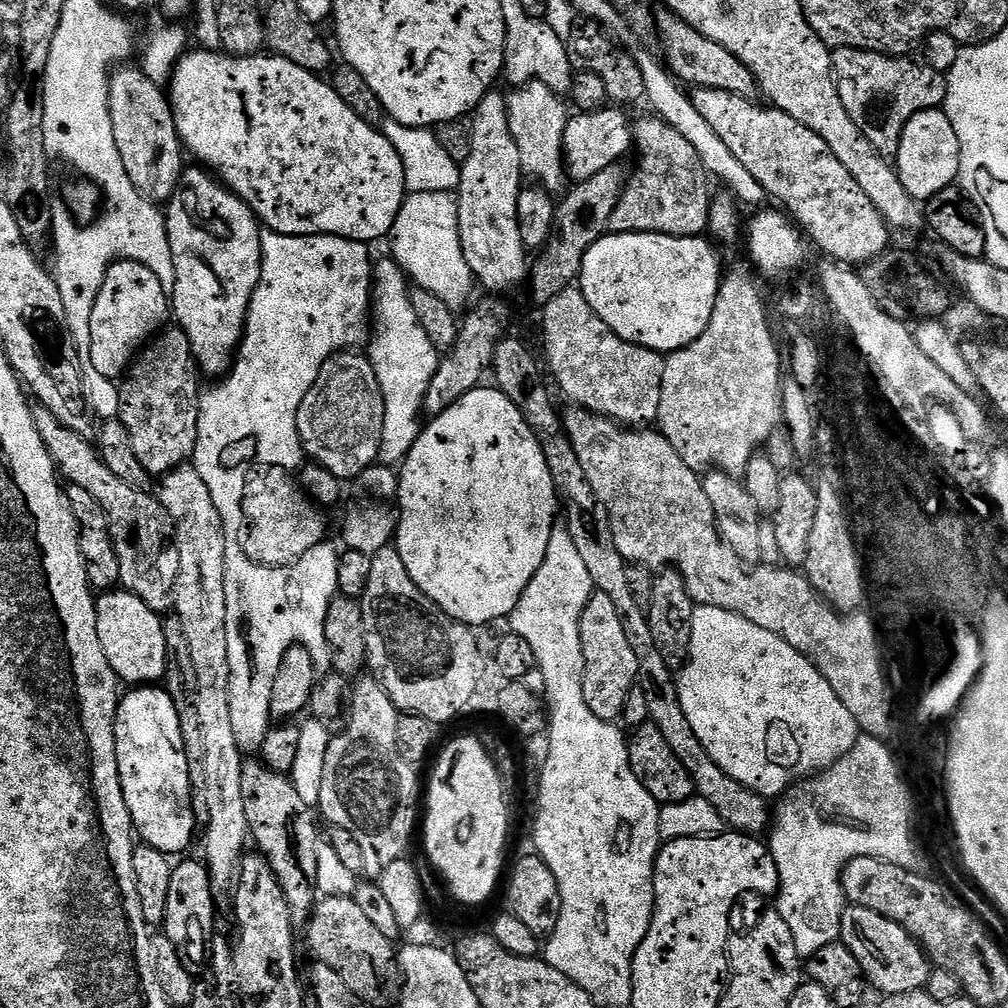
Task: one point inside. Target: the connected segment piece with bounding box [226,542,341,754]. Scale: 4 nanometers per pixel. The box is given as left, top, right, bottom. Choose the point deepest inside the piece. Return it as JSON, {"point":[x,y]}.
{"point":[268,610]}

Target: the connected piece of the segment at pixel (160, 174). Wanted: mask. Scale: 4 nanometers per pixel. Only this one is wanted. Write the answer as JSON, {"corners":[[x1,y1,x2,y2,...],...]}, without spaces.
{"corners":[[128,66,117,67,109,82,114,142,118,146,118,154,122,154,122,166,126,166,126,174,130,174,130,182,134,182,137,190,150,201,167,202,175,194,186,167,172,105,165,89,154,83,139,67,124,67]]}

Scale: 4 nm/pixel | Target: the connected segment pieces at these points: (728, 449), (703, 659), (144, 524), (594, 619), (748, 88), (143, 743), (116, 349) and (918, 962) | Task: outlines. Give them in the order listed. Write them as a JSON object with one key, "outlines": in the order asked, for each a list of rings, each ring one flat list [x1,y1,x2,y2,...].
{"outlines":[[[732,272,723,277,718,290,718,298,714,302,714,314,710,318,710,326,692,343,685,348,679,348,665,359,664,373,662,374,662,402,658,406,658,431,678,450,682,462,686,462,697,470,719,470,727,472,730,476,743,477,746,466,757,455,759,446,767,445,770,434,781,423,781,394,780,394,780,364,778,350,775,349,774,339,771,338,770,330,767,328,767,316,764,313,765,297,760,297,756,284,744,272]],[[714,606,697,607,692,619,692,641,688,659,679,669,676,685,678,686,678,698,682,702,682,710,686,710,686,718,690,718,690,726,694,734,698,734,698,742,706,746,706,754,710,754,710,758,714,758,714,762,722,766,726,774,730,774,730,778,742,782,742,786,746,786,750,791,765,798,783,797,791,785,817,772,824,771,831,764,838,763,862,735,859,726,854,722,854,714,850,714,850,710,842,706,842,698,834,694,834,686,830,686,828,679,806,657,798,654,798,650,794,650,790,642,778,638,778,634,770,634,770,630,762,630,762,626,754,626,754,622,730,610,722,610]],[[33,407,32,417,38,426,38,434,48,448,50,458,56,463,56,471,68,484,82,486,102,506,106,522,110,526,110,538,118,550,120,583,123,591,133,592,149,602,171,601,178,578,178,546,176,523,170,518,166,506,155,495,135,488,135,483,118,478,104,457,94,447,91,439,79,436,74,430,62,426,50,410]],[[597,591,590,599,586,610,582,610,580,619,580,637,582,638,582,658,584,659,584,693,586,694,586,706,598,714,598,718,619,721,623,714,626,700,630,696,631,688,638,684,640,671,638,670,638,658,630,647,630,641,626,638,626,630,622,626,622,618,618,618,618,610,611,598]],[[664,10,661,13,661,16,657,15,655,17,654,28,657,28,664,44,669,62,667,62,667,65,677,79,680,79,683,83,690,82,696,88,726,90,732,95,751,100,759,95,760,91,756,79,750,74,750,70,747,70,745,64,730,54,725,47,716,42,711,42,672,12]],[[136,686,125,691,116,711,114,738,122,794,130,810,135,835,159,852,175,854,186,851,192,844,198,821,192,809,192,783,182,742,182,726,178,726,178,710,174,710,168,691,160,686]],[[117,262,108,267,106,278,102,282,102,290,98,290,98,298,94,302,94,314,90,314,90,358,94,370,108,380,119,381,132,367,138,353,169,323,170,296,158,282,154,270,145,264]],[[859,902,844,909,839,943,844,944,854,958,858,958,865,981,871,987,873,984,884,996,919,992,927,985,930,961,919,942,902,926,898,926,898,922,874,910,866,910,866,906]]]}

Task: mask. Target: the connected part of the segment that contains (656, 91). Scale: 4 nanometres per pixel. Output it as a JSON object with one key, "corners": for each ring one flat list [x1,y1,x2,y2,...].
{"corners":[[642,50,635,53,636,64,642,70,643,81,646,84,645,101,652,108,651,111,661,120,667,122,668,125,674,127,674,130,681,134,686,142,694,148,694,152,698,154,699,161,702,162,704,171,707,172,713,179,718,178,724,182,728,188,727,191,739,202,746,203,753,208,763,207,765,201,768,200,768,195,761,183,758,182,750,170,742,164,727,149,726,142,715,133,714,128,710,126,710,122,706,118,702,118,698,110,695,109,691,97,682,89,684,89,677,79,648,52]]}

